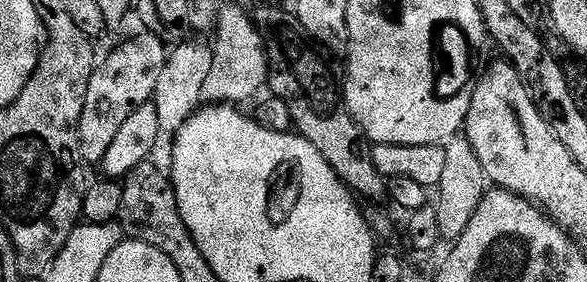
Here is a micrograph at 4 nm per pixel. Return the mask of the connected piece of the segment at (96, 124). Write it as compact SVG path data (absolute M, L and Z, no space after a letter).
M140 33L134 39L121 43L109 56L98 62L91 85L87 85L87 101L83 101L83 113L77 126L79 145L86 164L97 165L103 157L107 157L107 149L111 149L111 141L119 134L120 127L133 116L133 112L143 104L152 100L155 85L159 85L159 73L163 73L163 65L167 58L167 45L159 37L148 33Z

